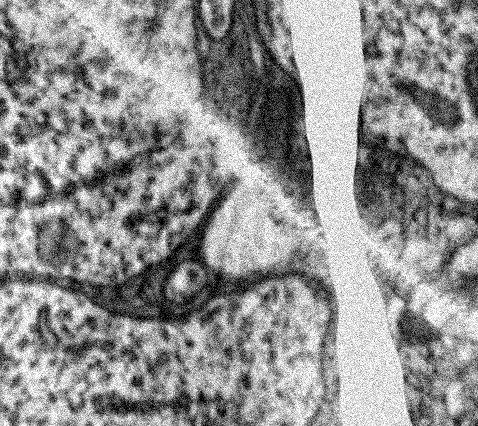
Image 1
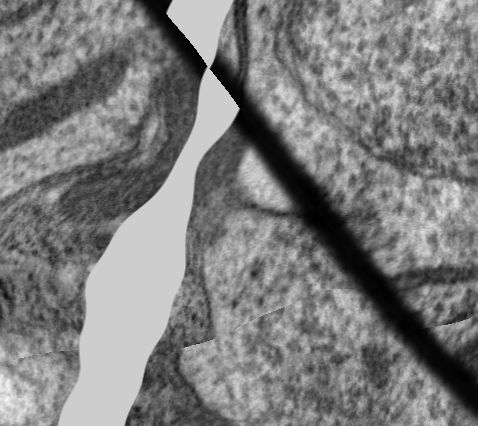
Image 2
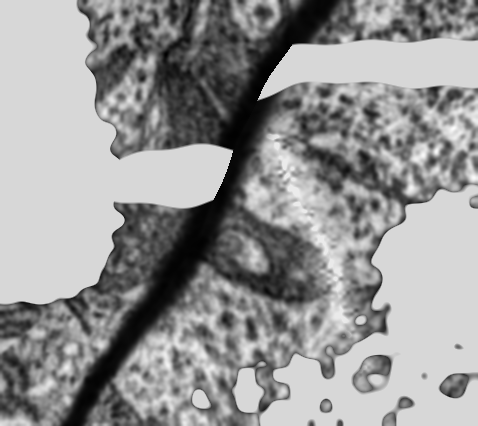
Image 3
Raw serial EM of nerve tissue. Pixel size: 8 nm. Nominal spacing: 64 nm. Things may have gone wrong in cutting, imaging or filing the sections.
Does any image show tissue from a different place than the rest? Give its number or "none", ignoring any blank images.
none

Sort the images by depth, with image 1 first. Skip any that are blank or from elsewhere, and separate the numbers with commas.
1, 3, 2

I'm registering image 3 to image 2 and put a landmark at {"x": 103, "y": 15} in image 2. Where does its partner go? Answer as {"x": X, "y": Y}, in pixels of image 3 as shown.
{"x": 115, "y": 5}

